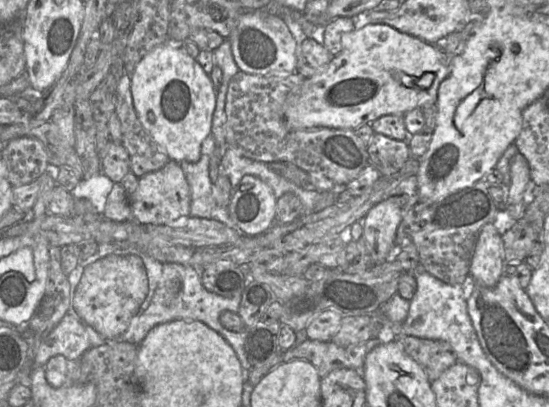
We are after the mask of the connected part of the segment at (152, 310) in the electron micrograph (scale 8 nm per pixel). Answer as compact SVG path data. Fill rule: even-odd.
M164 263L162 267L161 278L148 306L145 309L140 309L138 311L136 316L132 319L127 331L116 337L114 342L129 342L138 345L143 341L148 332L158 324L166 323L176 319L200 321L218 332L228 341L235 351L242 368L245 371L249 371L251 370L252 366L246 357L244 349L246 329L242 332L232 332L227 330L219 320L219 316L223 311L237 313L240 301L241 296L225 298L206 290L201 283L200 272L197 268L177 263ZM171 278L180 279L181 288L179 293L168 292L166 283Z

